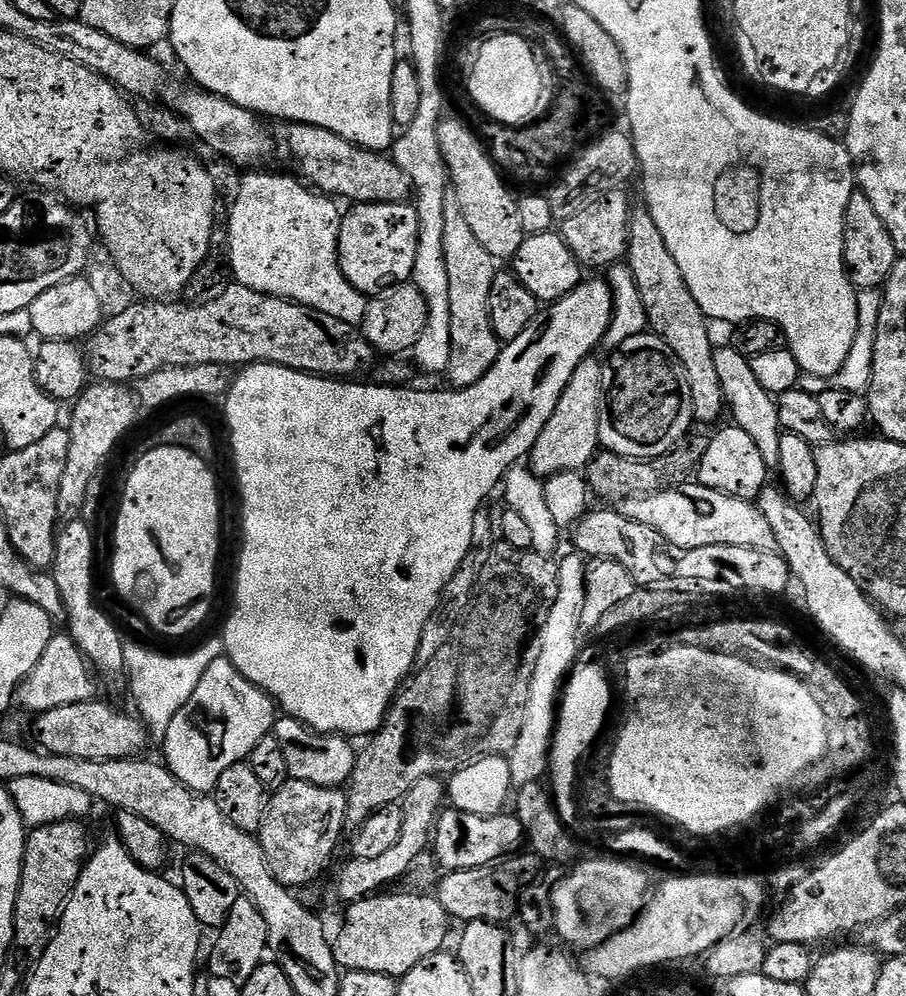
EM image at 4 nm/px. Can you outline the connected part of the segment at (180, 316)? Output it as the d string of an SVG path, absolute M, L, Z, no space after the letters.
M235 282L229 284L216 300L154 300L132 304L117 316L109 315L86 340L91 379L128 386L163 368L198 364L277 364L325 378L352 378L355 372L373 367L378 353L357 325L330 318L330 314L305 304L262 294Z

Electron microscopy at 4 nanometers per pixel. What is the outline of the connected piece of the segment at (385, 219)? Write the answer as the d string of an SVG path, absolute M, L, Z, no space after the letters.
M411 203L403 204L356 204L343 213L338 234L338 258L346 282L371 298L393 288L396 284L411 281L414 270L414 254L418 254L418 214Z

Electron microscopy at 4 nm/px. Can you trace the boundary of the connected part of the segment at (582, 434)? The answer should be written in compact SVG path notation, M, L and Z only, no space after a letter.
M595 355L587 356L578 370L574 370L574 378L570 378L566 390L562 390L562 398L558 398L558 406L554 406L554 414L550 414L550 422L542 426L542 434L538 434L538 442L534 442L530 453L530 467L536 476L547 478L555 472L580 472L596 457L601 447L600 416L604 400L603 363L596 359Z

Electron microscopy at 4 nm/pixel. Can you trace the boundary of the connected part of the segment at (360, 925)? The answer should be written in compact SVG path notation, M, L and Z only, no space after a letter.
M384 890L364 900L356 900L343 910L344 921L340 933L335 933L332 949L341 969L401 977L406 975L422 958L441 951L448 936L450 917L435 895L419 896L416 892Z

